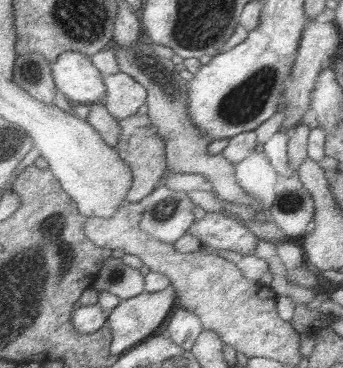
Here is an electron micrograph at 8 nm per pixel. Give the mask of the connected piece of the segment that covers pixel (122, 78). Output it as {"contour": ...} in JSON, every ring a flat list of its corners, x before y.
{"contour":[[124,72,104,76,104,86,106,86,106,96,102,104,114,118,118,118,118,122,122,118,134,116,138,106,146,104,148,90]]}

